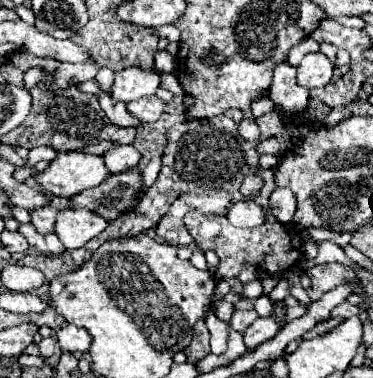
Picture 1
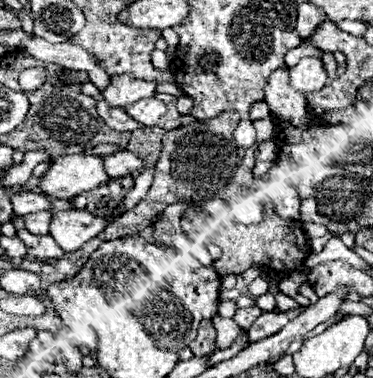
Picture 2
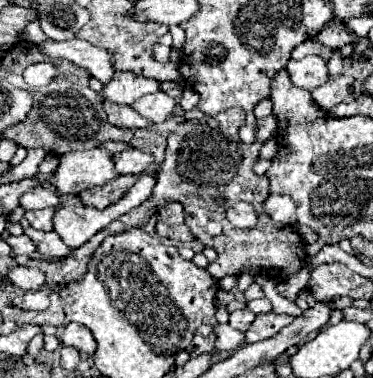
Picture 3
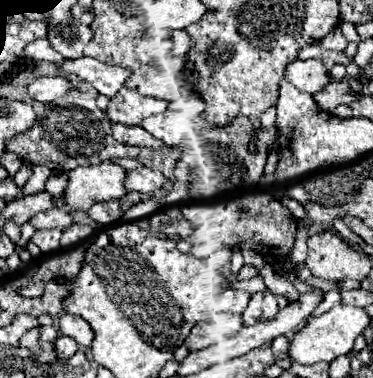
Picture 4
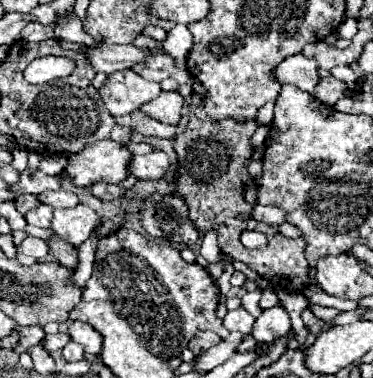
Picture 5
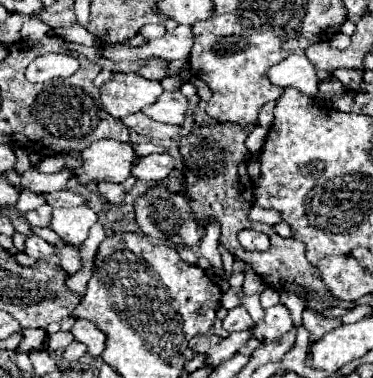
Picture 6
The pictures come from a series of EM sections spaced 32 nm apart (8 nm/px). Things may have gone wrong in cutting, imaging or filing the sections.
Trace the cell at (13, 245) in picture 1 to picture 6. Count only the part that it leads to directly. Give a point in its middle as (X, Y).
(38, 249)

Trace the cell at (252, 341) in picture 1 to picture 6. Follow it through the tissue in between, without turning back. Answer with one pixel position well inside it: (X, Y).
(278, 321)

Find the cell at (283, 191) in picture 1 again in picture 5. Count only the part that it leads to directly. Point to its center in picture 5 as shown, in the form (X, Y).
(270, 215)

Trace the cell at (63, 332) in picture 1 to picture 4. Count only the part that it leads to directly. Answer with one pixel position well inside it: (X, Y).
(71, 326)

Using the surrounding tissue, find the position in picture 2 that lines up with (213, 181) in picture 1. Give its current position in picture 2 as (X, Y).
(209, 185)

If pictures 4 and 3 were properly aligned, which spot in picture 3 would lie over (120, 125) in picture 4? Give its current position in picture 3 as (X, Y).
(115, 108)

